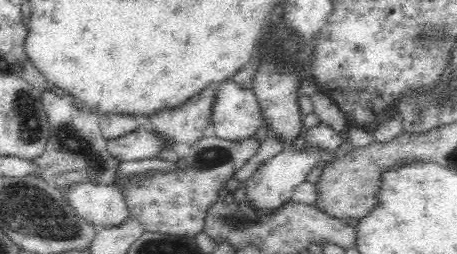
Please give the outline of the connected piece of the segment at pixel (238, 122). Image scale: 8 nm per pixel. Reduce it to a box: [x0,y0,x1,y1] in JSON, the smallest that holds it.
[212,80,263,142]

